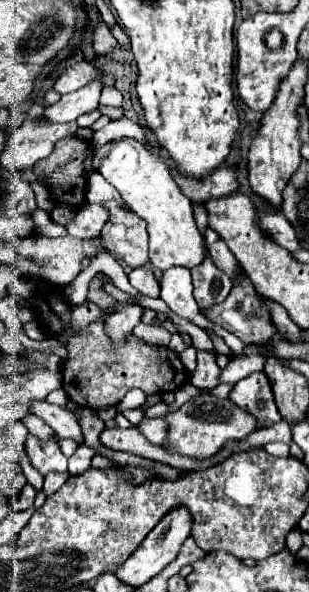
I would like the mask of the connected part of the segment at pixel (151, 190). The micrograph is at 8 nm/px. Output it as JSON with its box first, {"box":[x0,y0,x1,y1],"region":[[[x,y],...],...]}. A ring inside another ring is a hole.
{"box":[99,139,205,271],"region":[[[119,139],[109,157],[103,159],[99,173],[121,193],[129,207],[147,221],[149,259],[157,269],[165,271],[173,265],[193,269],[201,265],[201,259],[205,259],[205,247],[193,219],[191,201],[179,191],[161,157],[151,155],[135,139]]]}

